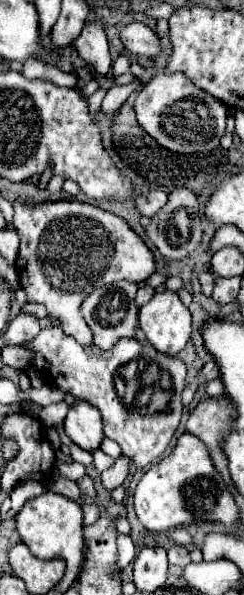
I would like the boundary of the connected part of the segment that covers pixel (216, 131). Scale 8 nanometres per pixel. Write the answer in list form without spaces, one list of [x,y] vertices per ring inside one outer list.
[[[160,69],[150,83],[138,93],[134,101],[134,111],[140,127],[152,135],[162,147],[174,153],[206,153],[220,145],[220,137],[226,131],[226,111],[216,97],[198,89],[186,75],[168,73]]]

